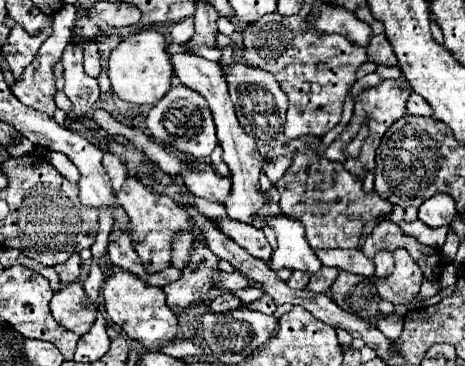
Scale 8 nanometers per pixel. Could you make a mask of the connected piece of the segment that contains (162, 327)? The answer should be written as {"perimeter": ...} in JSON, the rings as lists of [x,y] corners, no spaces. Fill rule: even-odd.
{"perimeter":[[[111,266],[109,278],[105,280],[101,292],[105,298],[105,310],[107,310],[109,318],[117,326],[121,326],[133,340],[141,342],[147,350],[157,350],[175,338],[179,324],[177,324],[177,318],[171,312],[171,308],[165,304],[163,292],[149,286],[139,276],[127,272],[119,266]]]}

